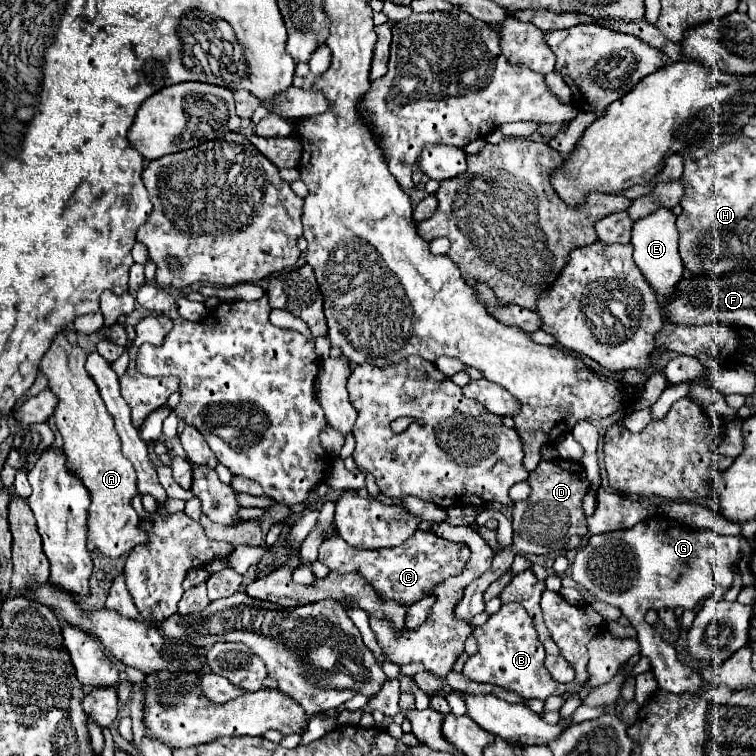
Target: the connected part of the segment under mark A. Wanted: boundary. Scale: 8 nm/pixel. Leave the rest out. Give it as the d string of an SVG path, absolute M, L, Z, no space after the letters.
M56 334L52 344L50 344L50 350L40 360L40 372L48 378L48 388L60 400L58 406L56 406L56 412L54 412L54 424L56 424L56 428L58 428L62 440L64 440L62 452L66 456L66 466L72 474L76 474L80 478L80 482L90 492L90 500L92 500L90 510L88 510L88 544L90 544L90 550L96 550L98 554L108 556L108 558L120 558L120 556L128 554L134 546L148 542L148 534L142 530L140 518L132 508L132 498L138 494L136 474L132 470L132 464L120 452L120 438L116 434L114 420L108 414L100 394L96 390L96 384L92 382L90 374L84 368L86 356L88 356L88 352L82 350L78 344L70 344L64 334Z

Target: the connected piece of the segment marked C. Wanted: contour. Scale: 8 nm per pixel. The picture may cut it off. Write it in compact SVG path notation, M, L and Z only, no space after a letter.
M416 532L408 542L396 548L384 548L384 550L356 550L348 542L344 542L340 536L330 536L322 542L318 560L328 566L330 570L338 572L358 572L364 576L374 590L384 600L396 600L404 606L410 606L418 602L420 598L428 596L428 592L442 582L444 578L456 576L464 570L464 562L468 560L468 548L448 542L444 538L436 538L432 532Z

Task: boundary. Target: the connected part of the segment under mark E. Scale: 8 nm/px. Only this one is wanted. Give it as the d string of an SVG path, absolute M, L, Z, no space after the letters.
M656 210L644 220L634 222L632 228L632 246L634 246L634 262L650 288L656 292L658 302L666 302L674 292L676 284L682 280L682 260L678 256L678 230L676 230L676 216L670 210Z

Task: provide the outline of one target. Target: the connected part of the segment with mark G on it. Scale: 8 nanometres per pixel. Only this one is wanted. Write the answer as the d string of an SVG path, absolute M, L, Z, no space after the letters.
M648 518L644 522L638 522L630 530L592 536L588 546L584 546L576 554L570 574L598 600L620 608L630 624L638 630L638 642L642 648L640 654L650 658L660 688L674 694L704 694L704 682L692 682L694 670L684 666L678 660L674 646L664 642L658 632L644 622L644 614L648 610L678 606L694 610L694 606L706 596L722 598L732 586L732 568L738 562L738 552L740 542L736 536L724 536L714 530L696 530L686 524L682 526L676 520L668 522L660 518Z

